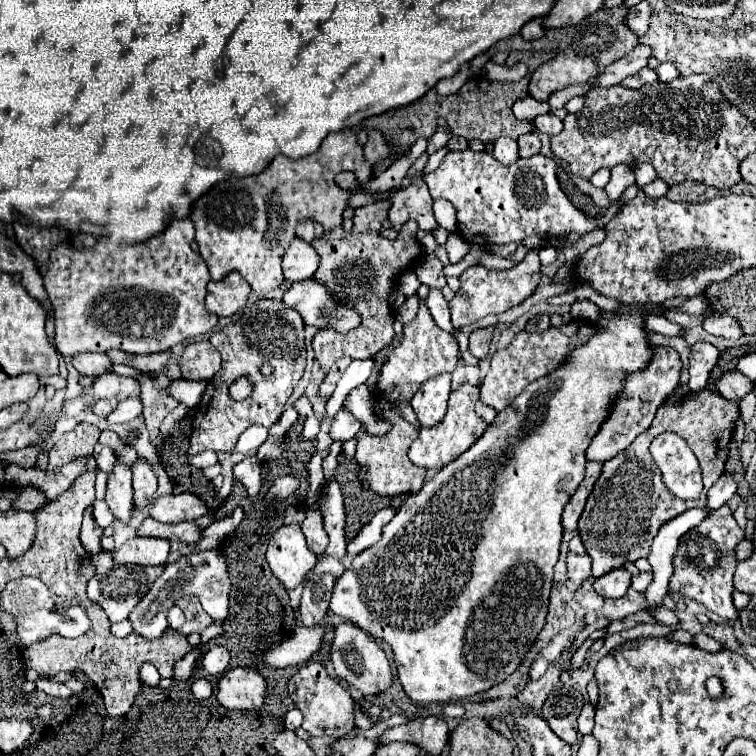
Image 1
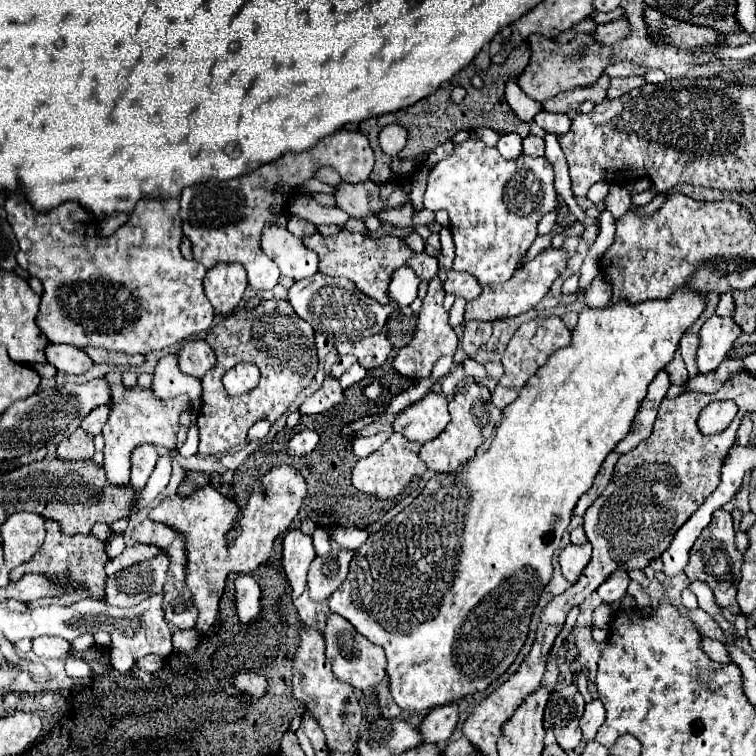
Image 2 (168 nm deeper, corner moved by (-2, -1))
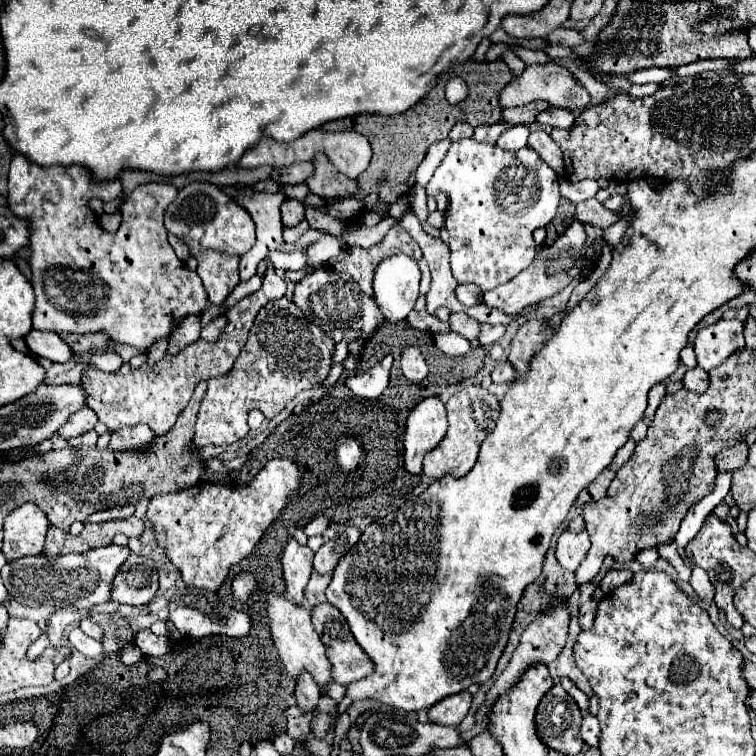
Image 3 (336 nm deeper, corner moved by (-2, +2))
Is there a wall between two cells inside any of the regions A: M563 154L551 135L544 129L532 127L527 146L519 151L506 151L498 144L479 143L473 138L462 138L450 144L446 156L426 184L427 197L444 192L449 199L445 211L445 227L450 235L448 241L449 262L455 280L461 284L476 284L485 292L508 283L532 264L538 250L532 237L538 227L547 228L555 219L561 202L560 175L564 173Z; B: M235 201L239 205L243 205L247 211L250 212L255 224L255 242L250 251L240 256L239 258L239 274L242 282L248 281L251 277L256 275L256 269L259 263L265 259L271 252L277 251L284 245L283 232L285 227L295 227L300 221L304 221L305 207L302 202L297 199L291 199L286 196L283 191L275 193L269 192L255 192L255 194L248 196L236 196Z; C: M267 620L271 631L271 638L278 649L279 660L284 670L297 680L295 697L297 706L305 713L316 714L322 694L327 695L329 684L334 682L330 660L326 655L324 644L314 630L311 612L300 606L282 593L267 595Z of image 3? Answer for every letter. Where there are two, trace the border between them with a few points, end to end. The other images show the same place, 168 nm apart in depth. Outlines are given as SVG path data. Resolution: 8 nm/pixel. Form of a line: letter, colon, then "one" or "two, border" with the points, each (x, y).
A: two, border (527, 146), (543, 160), (559, 175)
B: two, border (287, 197), (280, 205), (281, 222), (285, 226)
C: two, border (297, 679), (306, 671), (323, 693)

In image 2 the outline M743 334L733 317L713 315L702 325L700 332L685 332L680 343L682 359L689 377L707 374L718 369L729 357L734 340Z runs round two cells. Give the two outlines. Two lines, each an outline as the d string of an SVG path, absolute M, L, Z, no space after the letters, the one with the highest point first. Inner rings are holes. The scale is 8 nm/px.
M713 315L708 318L698 332L697 369L699 373L707 374L718 369L720 363L729 357L734 340L743 334L733 317Z
M689 331L685 332L684 336L682 336L681 339L680 351L689 377L696 376L696 374L699 373L696 362L698 345L699 339L697 334Z

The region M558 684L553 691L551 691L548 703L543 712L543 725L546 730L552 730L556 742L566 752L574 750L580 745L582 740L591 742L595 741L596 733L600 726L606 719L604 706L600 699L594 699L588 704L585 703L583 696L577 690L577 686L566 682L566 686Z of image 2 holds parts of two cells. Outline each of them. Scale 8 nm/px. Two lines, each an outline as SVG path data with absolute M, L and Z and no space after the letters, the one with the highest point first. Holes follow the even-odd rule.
M569 681L566 686L561 684L551 691L543 712L543 725L546 730L552 730L561 748L570 752L583 740L579 723L584 714L585 700L577 686Z
M594 699L588 704L585 703L584 714L579 723L583 740L587 742L595 741L596 733L605 719L606 713L600 699Z

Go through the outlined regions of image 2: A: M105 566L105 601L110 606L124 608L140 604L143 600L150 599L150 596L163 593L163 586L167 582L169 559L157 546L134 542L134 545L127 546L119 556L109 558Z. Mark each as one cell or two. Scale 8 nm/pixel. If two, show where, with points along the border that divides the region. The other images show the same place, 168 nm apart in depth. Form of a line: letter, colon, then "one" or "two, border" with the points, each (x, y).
A: two, border (161, 551), (152, 557), (107, 575)

